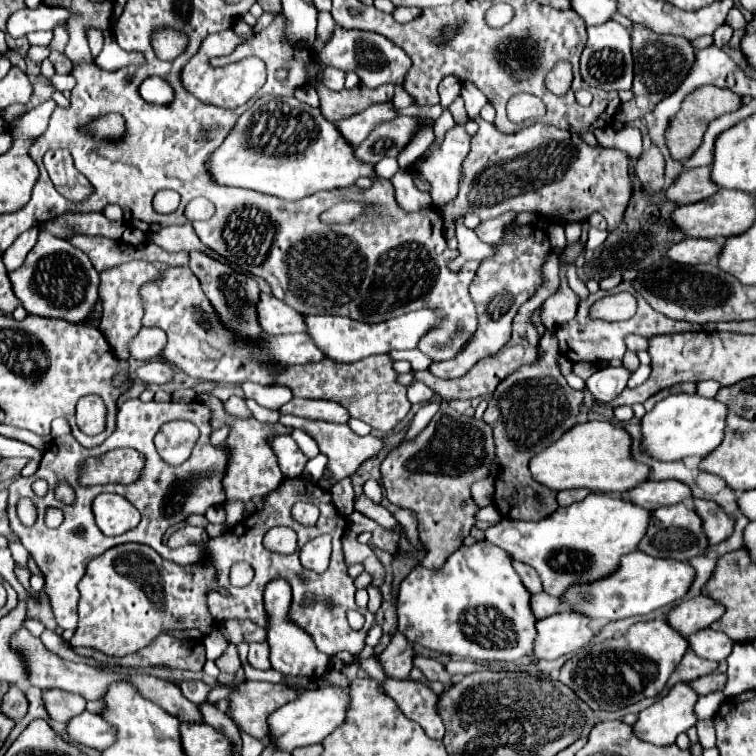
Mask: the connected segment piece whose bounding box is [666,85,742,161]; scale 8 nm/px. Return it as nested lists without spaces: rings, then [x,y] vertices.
[[[706,85],[702,89],[696,89],[694,93],[690,93],[690,97],[686,97],[686,101],[682,103],[682,109],[676,113],[676,117],[672,117],[670,133],[666,133],[666,143],[668,143],[668,149],[670,149],[672,157],[676,161],[686,161],[700,147],[708,123],[712,119],[716,119],[724,113],[732,113],[740,107],[742,107],[742,97],[732,93],[730,89],[722,89],[722,87],[714,87],[714,85],[708,87]]]

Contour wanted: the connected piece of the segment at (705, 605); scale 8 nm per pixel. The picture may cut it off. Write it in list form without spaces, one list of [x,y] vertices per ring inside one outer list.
[[[694,597],[688,601],[682,601],[678,607],[674,607],[668,613],[668,623],[678,629],[684,637],[702,631],[710,627],[714,621],[718,621],[724,615],[724,605],[710,599],[710,597]]]

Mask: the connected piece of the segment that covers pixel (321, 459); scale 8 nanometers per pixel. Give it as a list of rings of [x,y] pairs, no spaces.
[[[321,453],[308,461],[302,476],[313,482],[317,482],[323,474],[328,458]]]

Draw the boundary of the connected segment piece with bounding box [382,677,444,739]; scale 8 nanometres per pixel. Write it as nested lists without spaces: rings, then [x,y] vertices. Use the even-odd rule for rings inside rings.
[[[386,679],[382,691],[390,695],[406,717],[416,721],[432,739],[444,737],[444,723],[438,715],[438,695],[426,685],[412,679]]]

